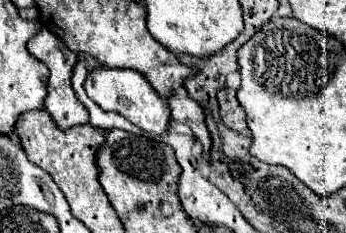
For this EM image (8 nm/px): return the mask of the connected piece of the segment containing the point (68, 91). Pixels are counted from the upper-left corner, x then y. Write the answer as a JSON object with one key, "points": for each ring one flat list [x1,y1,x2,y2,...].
{"points":[[42,29,36,37,28,41,28,51,32,57,36,57,40,63,44,63,50,69,50,81,48,81,48,97,46,97,46,111,52,117,52,121,60,129,70,129,74,125,88,123,88,111,78,101,78,97,72,91,70,77,72,77,72,65,76,63,76,53,72,53,58,37,54,37,48,29]]}

